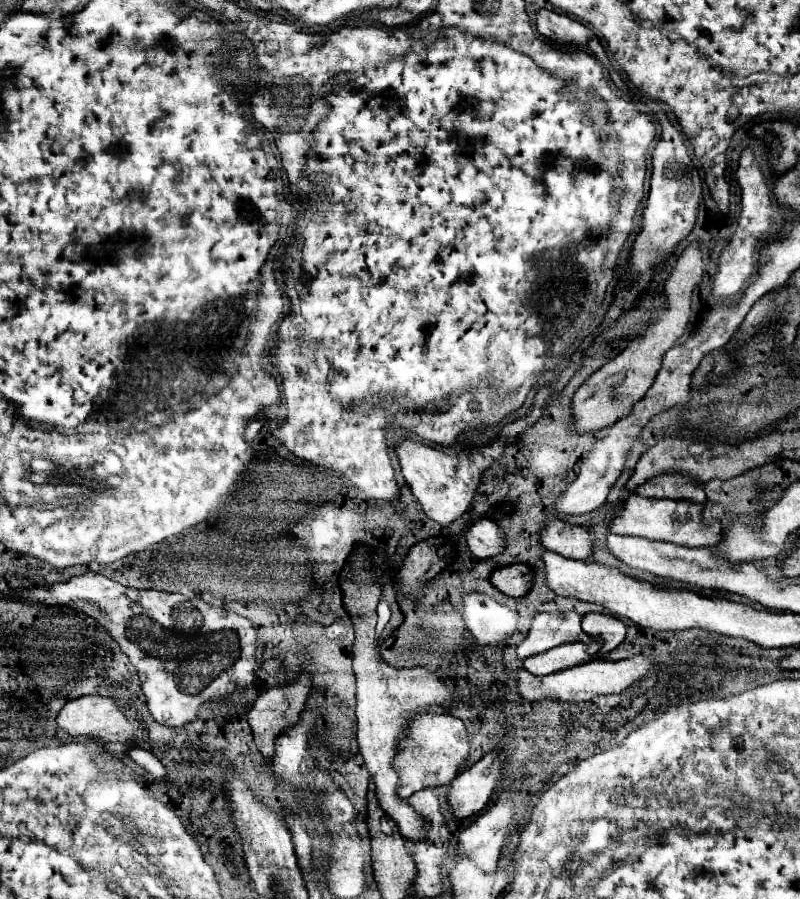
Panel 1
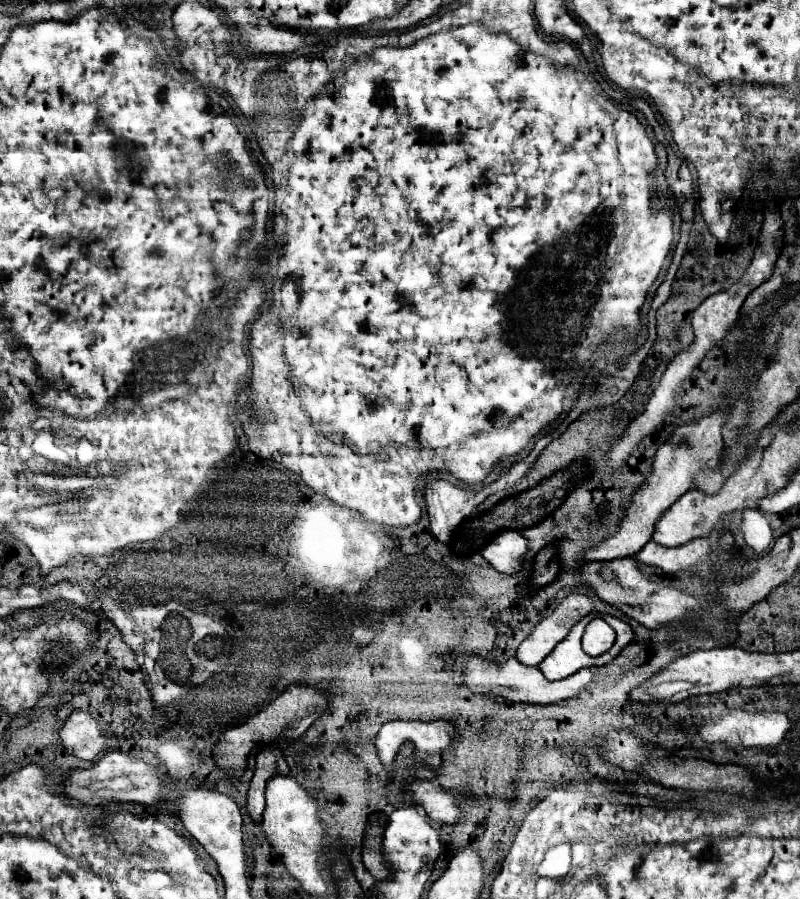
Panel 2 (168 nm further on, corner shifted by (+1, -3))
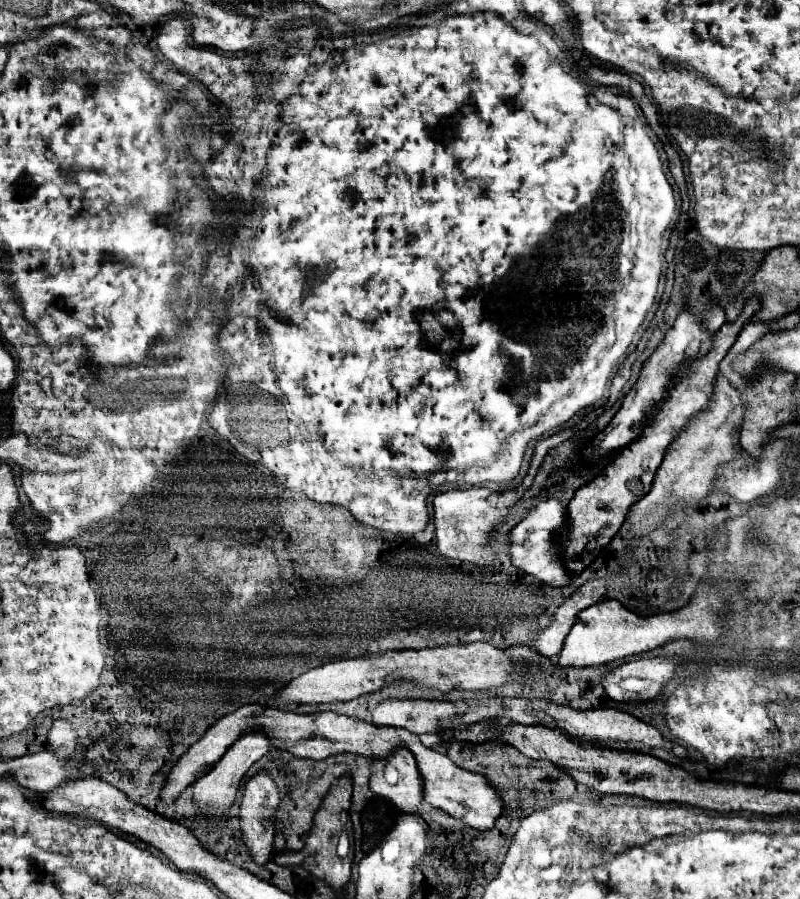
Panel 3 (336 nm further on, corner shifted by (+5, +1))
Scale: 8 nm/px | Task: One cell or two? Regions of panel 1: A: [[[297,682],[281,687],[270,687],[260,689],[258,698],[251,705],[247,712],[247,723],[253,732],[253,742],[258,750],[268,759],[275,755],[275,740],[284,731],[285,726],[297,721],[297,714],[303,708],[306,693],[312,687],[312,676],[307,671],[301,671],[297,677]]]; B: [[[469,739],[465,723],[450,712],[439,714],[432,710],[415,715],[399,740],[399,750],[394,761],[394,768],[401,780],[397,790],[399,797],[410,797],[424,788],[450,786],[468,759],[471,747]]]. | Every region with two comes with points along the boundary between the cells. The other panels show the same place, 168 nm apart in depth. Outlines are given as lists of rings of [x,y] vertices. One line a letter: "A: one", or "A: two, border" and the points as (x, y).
A: one
B: one

